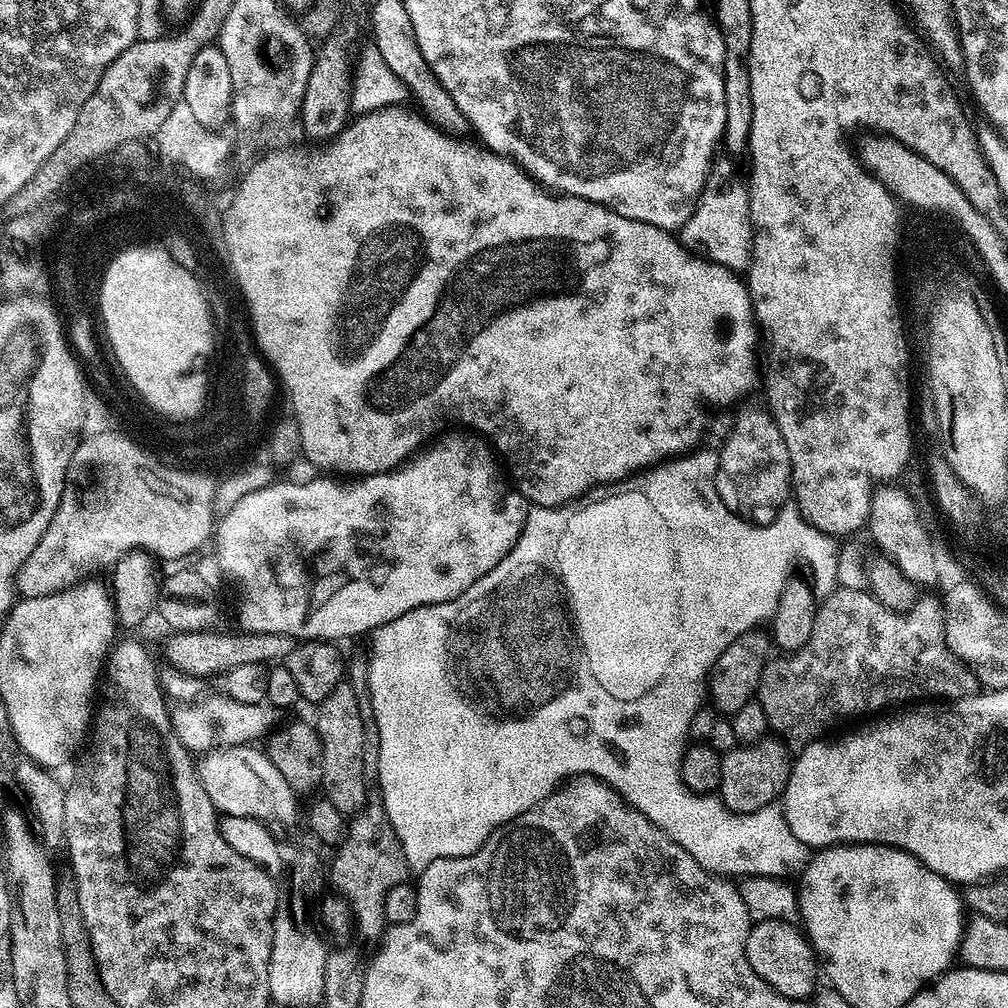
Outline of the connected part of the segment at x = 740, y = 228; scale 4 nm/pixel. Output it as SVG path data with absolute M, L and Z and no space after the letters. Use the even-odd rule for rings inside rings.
M717 159L691 218L679 229L678 239L689 252L695 252L697 256L716 264L725 264L733 270L744 270L752 258L752 219L747 183L735 184L735 180L731 162Z

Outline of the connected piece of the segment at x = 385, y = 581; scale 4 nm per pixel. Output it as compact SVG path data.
M448 430L437 435L431 443L421 447L415 455L390 472L379 472L373 476L359 478L328 479L332 480L317 478L312 482L306 482L304 486L287 482L272 483L268 488L246 494L237 504L223 513L224 518L221 522L219 519L214 532L216 560L220 563L221 570L236 580L237 586L240 587L239 627L243 631L286 634L298 642L306 640L341 642L340 640L346 639L347 636L360 636L363 632L371 634L386 622L394 622L394 618L402 618L402 614L418 606L450 602L466 590L470 590L470 586L474 586L478 578L490 574L490 570L494 570L494 566L498 566L498 562L502 562L502 558L510 554L510 550L522 534L530 507L524 495L516 491L506 479L493 449L479 435L468 430Z

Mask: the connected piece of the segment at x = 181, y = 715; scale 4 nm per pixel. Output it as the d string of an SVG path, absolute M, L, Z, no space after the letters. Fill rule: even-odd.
M223 694L204 696L193 704L180 704L177 708L175 705L170 712L176 737L192 754L203 754L212 751L213 748L232 748L235 744L255 745L277 727L276 716L277 709L267 702L262 704L234 702L234 698Z

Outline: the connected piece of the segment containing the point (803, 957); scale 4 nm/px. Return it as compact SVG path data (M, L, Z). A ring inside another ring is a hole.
M784 920L758 921L753 923L750 934L746 938L746 958L762 978L778 994L791 1000L808 1000L817 991L816 964L818 957L812 951L808 937L795 923Z

